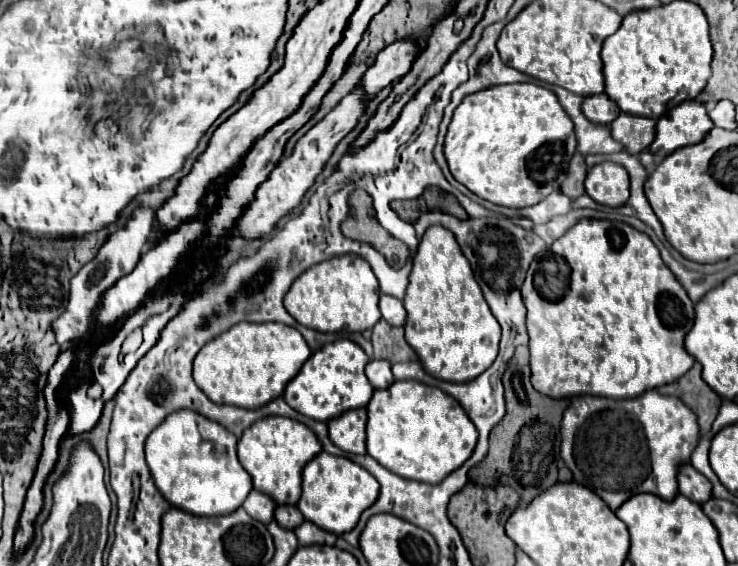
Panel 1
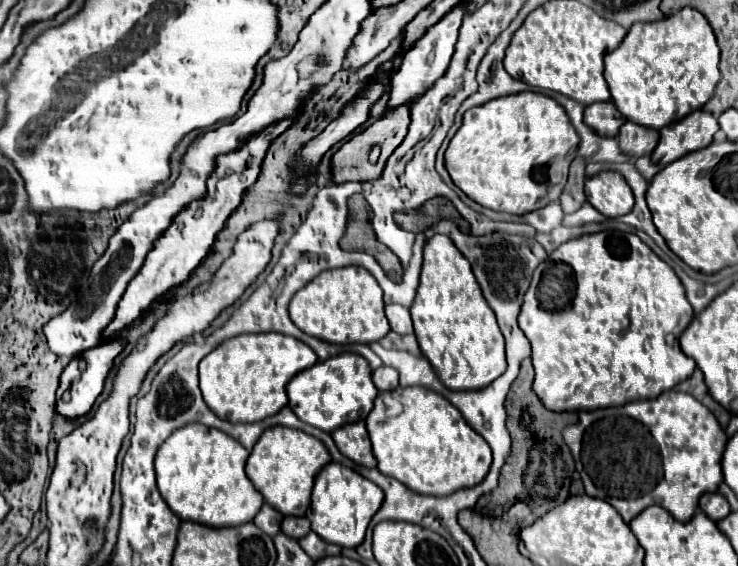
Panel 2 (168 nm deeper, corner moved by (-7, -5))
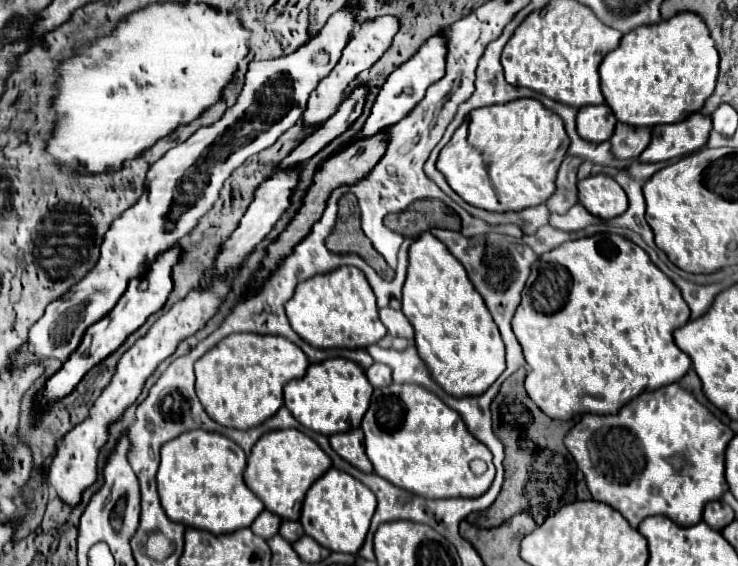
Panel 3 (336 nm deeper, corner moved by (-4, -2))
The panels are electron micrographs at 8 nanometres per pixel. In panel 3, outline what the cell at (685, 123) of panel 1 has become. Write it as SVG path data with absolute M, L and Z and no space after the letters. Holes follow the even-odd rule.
M695 113L685 121L653 127L653 139L649 147L639 155L643 163L659 163L689 155L707 145L711 131L711 117Z

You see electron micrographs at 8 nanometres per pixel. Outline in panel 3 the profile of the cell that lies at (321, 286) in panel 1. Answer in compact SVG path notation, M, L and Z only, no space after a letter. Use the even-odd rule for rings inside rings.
M339 267L299 283L285 309L293 331L317 349L365 349L387 333L377 315L373 289L357 267Z

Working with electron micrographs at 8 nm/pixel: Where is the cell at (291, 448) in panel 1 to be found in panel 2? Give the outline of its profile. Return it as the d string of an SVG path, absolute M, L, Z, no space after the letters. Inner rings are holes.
M274 426L268 428L250 452L246 474L254 488L262 492L266 504L274 506L284 516L304 516L310 506L310 494L316 474L330 462L326 446L302 430Z

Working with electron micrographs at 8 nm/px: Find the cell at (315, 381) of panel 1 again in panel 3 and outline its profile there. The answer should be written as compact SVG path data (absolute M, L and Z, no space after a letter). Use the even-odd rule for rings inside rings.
M343 357L311 363L301 379L289 381L283 389L285 407L291 411L291 415L307 429L313 429L323 435L335 435L357 429L369 407L371 393L373 387L365 371L359 365L351 363L351 359Z

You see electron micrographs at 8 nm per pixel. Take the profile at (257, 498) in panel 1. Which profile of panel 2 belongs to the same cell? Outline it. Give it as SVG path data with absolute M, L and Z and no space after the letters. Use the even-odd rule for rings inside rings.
M264 504L264 506L260 508L260 512L256 514L256 518L254 518L254 524L256 524L262 532L266 532L266 534L270 534L270 536L276 536L276 534L280 532L282 520L284 520L284 516L282 516L278 510L274 510L272 506Z

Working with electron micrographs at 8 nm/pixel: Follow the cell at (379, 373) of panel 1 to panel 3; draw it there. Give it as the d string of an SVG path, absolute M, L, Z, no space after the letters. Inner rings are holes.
M373 363L365 373L367 373L367 379L373 387L389 387L393 383L391 367L387 367L383 363Z

